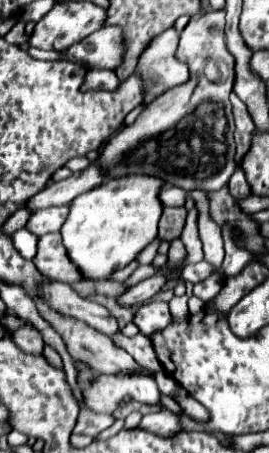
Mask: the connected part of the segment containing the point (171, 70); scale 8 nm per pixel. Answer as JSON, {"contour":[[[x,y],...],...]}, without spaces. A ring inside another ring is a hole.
{"contour":[[[168,29],[162,35],[158,35],[142,53],[136,71],[142,73],[146,83],[144,103],[154,101],[164,91],[182,85],[190,79],[188,65],[174,59],[176,45],[178,45],[178,33],[174,29]]]}

